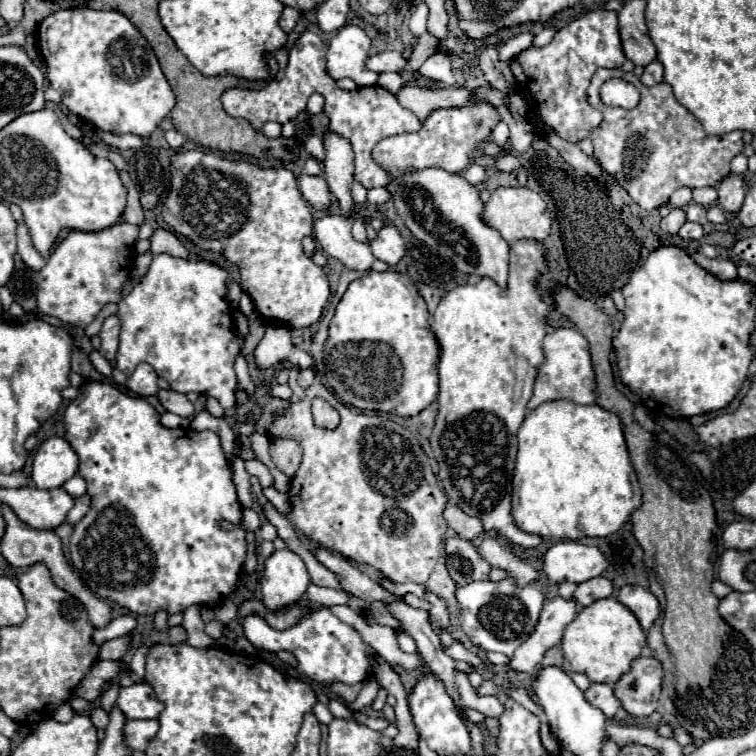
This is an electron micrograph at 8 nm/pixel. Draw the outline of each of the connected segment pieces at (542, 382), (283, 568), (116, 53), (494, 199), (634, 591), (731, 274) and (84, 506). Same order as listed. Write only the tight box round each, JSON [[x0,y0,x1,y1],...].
[[527,328,595,410],[261,548,309,610],[37,10,175,136],[483,188,551,242],[617,586,659,630],[693,252,737,280],[67,494,89,524]]

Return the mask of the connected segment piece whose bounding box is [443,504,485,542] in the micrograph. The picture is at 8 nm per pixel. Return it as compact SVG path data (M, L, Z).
M449 504L443 512L447 524L461 536L461 538L467 538L467 540L475 540L477 536L485 534L485 528L483 524L479 524L479 518L477 516L467 516L457 504Z

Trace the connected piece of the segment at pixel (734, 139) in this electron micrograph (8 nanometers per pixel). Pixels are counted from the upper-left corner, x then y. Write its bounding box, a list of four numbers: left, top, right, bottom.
[587,68,743,210]

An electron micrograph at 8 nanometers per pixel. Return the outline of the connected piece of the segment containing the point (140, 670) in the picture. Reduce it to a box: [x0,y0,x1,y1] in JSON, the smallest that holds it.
[131,644,147,682]

